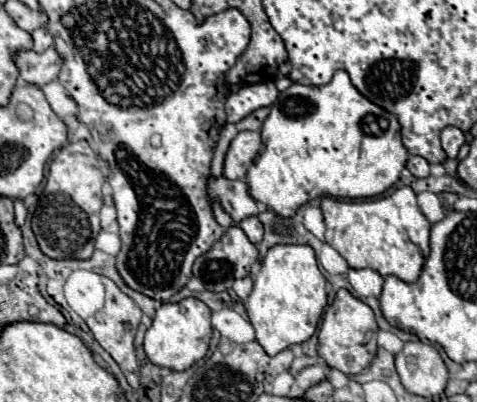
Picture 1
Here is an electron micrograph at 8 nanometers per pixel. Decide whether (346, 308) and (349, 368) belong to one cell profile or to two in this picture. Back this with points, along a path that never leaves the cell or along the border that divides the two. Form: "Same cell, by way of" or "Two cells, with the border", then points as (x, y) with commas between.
Same cell, by way of (339, 335), (330, 342)

